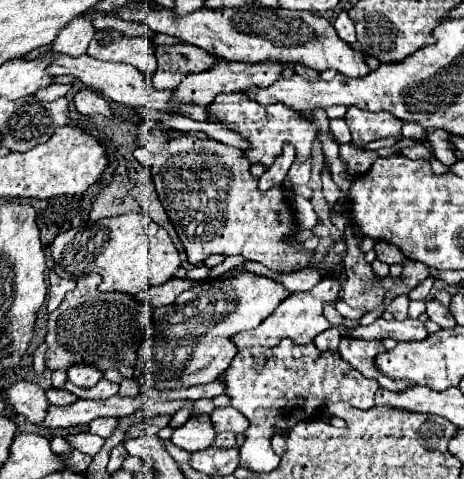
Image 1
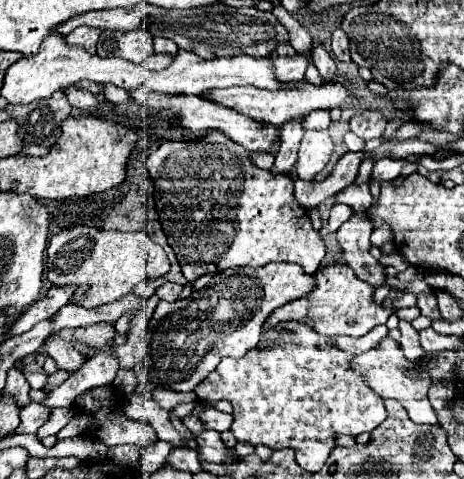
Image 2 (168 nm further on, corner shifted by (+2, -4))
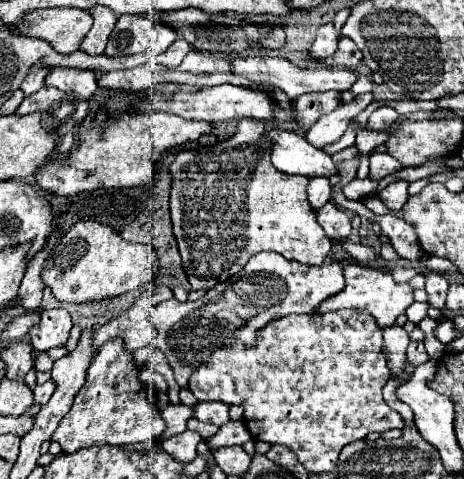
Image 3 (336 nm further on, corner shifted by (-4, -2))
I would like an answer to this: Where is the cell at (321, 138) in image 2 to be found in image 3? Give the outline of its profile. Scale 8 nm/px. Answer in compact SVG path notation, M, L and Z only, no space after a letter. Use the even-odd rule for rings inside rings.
M362 94L362 96L356 96L352 102L340 104L332 114L322 116L318 122L312 124L312 128L306 134L306 140L320 150L324 146L338 142L348 128L348 120L356 118L370 104L370 100L372 100L372 94Z

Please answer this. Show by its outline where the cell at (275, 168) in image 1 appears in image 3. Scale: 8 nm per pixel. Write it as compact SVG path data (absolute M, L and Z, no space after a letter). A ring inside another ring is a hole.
M320 92L320 94L312 94L312 96L300 96L292 106L296 124L300 126L300 134L306 134L308 128L320 116L330 114L338 104L340 104L338 92Z

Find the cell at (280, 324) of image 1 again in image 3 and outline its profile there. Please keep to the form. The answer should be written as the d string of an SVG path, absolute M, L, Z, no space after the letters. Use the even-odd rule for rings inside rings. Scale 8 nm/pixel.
M350 264L344 266L344 288L324 300L316 312L328 312L328 310L340 310L340 308L350 308L350 310L364 310L370 312L372 318L376 320L376 326L380 330L394 326L394 320L404 314L404 310L414 302L412 298L412 288L408 284L396 284L390 276L388 270L378 270L378 268L368 268L360 264Z

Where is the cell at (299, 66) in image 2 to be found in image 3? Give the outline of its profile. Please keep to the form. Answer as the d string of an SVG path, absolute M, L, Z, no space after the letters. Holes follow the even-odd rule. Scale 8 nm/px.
M330 22L324 24L324 26L320 26L318 28L318 36L316 36L316 40L312 42L312 46L308 50L310 56L314 60L324 60L324 58L332 56L336 52L336 48L338 48L338 38L340 36L334 32L334 28L332 28Z

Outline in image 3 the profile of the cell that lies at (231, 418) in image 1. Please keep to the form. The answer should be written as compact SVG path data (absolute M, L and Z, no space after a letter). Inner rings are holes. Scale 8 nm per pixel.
M198 402L198 406L194 408L194 416L200 422L210 422L214 426L224 426L226 422L230 422L228 416L228 404L224 402Z

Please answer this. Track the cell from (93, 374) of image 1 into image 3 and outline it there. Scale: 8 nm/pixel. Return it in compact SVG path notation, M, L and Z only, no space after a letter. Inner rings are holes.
M64 308L44 310L40 314L40 324L36 328L32 328L32 332L30 332L32 346L40 352L64 346L68 340L70 328L72 328L72 322L70 322L68 310L64 310Z

